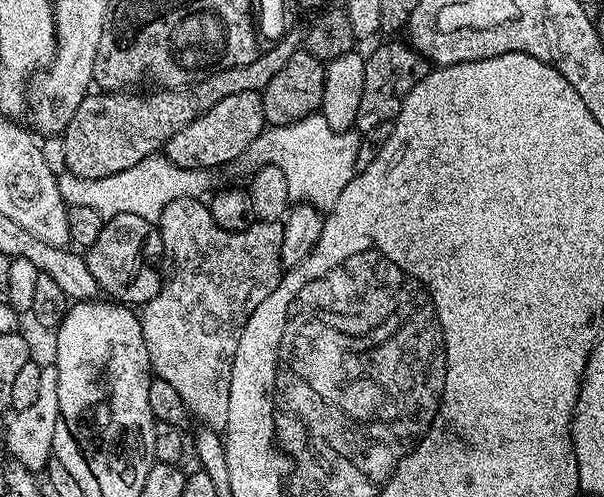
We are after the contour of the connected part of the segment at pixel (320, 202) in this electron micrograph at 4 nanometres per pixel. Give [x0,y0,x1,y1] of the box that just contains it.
[277,111,360,211]

